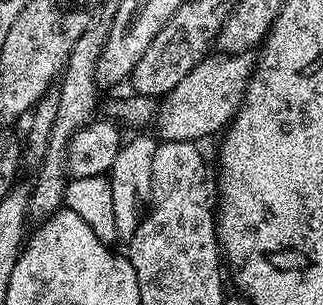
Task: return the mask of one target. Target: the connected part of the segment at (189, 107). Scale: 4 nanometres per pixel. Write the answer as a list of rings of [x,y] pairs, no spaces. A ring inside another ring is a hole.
[[[240,52],[234,56],[213,55],[199,61],[191,74],[187,74],[187,78],[183,78],[183,82],[179,82],[179,86],[175,86],[175,90],[168,92],[158,103],[155,117],[158,132],[156,135],[162,141],[201,142],[204,136],[216,137],[241,109],[245,92],[249,89],[249,81],[253,79],[254,57],[249,52]]]

